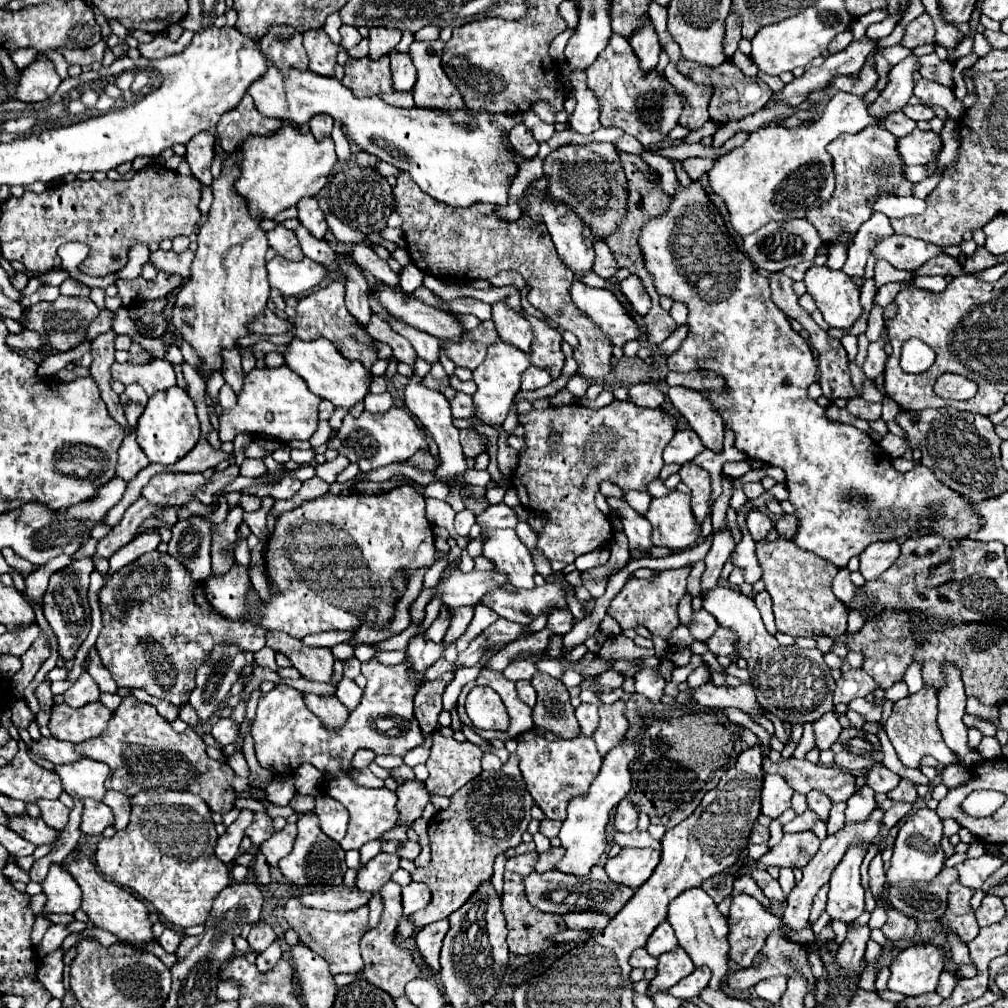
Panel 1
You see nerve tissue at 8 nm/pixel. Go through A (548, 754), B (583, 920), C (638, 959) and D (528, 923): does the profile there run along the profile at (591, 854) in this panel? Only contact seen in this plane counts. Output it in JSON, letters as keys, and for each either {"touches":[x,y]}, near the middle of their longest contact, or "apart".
{"A":{"touches":[585,792]},"B":"apart","C":"apart","D":"apart"}

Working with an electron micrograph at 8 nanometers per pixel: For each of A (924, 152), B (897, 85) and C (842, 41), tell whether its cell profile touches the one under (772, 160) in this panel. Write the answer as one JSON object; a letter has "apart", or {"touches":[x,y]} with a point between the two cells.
{"A":"apart","B":{"touches":[869,113]},"C":"apart"}

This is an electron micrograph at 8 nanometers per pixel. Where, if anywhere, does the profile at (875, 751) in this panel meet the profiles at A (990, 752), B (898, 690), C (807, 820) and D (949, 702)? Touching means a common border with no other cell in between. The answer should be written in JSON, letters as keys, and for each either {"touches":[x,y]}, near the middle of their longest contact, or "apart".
{"A":"apart","B":"apart","C":"apart","D":"apart"}

